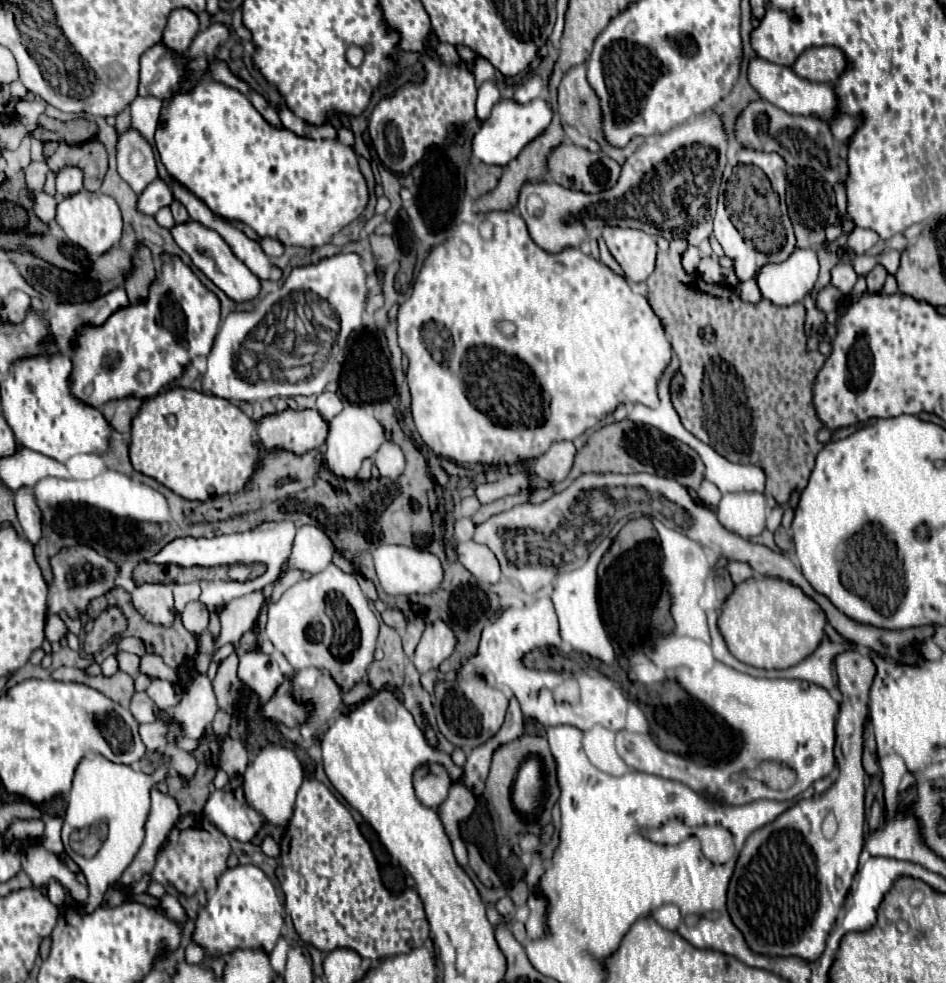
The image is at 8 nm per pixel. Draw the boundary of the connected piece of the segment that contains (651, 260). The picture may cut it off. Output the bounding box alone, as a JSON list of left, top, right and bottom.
[603,226,657,282]

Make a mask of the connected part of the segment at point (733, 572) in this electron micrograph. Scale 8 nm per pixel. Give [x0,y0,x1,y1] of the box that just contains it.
[728,561,753,585]

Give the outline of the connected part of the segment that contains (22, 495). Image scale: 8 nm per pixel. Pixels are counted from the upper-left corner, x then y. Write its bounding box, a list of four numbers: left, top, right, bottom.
[15,486,41,544]

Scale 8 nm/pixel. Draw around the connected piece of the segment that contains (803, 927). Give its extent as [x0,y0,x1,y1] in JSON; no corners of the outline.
[727,650,875,960]

